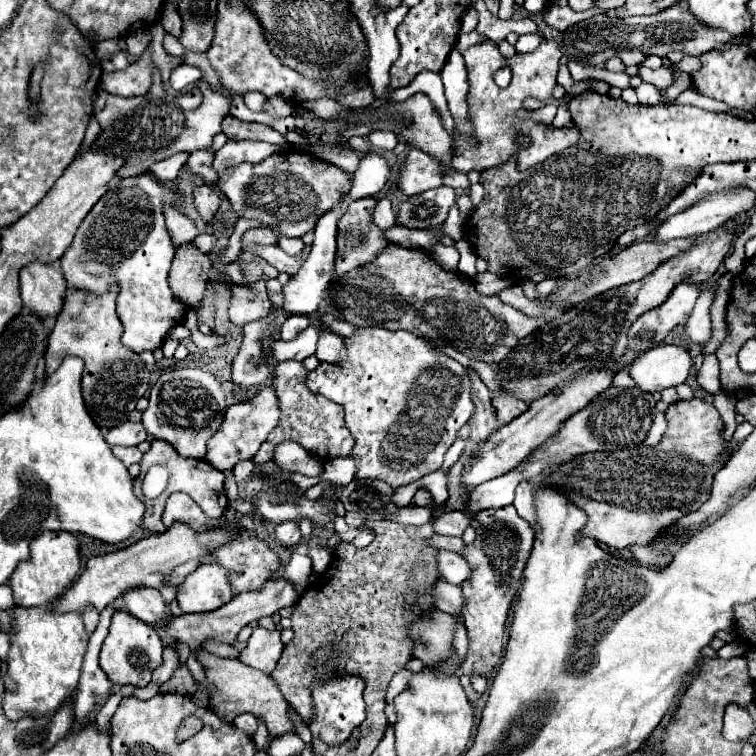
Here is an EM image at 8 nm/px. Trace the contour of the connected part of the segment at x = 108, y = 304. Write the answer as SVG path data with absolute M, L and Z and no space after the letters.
M111 285L107 293L93 295L85 289L75 289L67 295L65 307L57 317L55 329L49 337L49 347L45 353L47 375L53 373L63 357L77 355L85 361L83 369L83 399L89 415L95 419L97 427L107 433L107 429L127 421L129 413L135 409L137 401L145 395L149 387L149 369L141 357L121 343L123 325L115 311L119 287Z

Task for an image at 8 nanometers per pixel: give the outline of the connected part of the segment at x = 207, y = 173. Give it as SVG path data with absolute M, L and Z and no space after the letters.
M209 147L192 152L185 164L187 169L195 174L199 174L205 182L216 185L219 179L218 173L211 168L215 152Z

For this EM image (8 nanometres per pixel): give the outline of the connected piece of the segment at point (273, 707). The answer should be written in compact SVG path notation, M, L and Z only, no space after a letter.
M199 647L195 651L195 657L197 661L203 665L203 671L205 671L205 685L209 689L209 695L211 695L211 709L225 721L225 723L233 723L233 719L239 715L239 713L253 713L255 717L263 717L265 723L267 723L267 729L269 733L275 737L275 735L283 735L283 733L293 733L293 723L289 719L289 713L287 713L287 701L283 699L279 687L275 685L275 681L271 679L271 675L263 673L263 671L257 671L257 669L251 669L249 665L237 661L237 659L223 659L223 657L217 657L209 651L205 651L203 647Z

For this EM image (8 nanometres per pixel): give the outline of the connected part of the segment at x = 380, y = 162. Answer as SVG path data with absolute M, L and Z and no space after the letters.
M373 151L363 153L359 167L355 171L351 193L349 193L351 199L377 195L381 189L385 189L389 177L391 177L391 167L383 155L373 153Z

